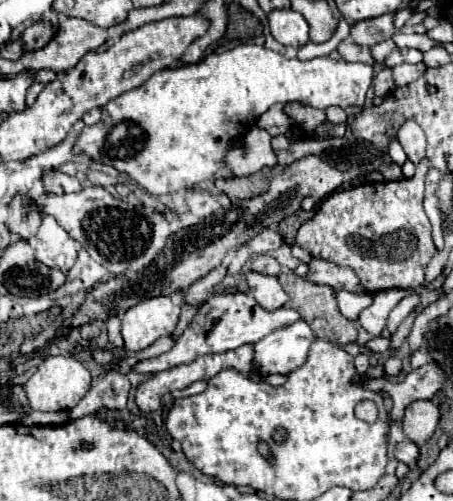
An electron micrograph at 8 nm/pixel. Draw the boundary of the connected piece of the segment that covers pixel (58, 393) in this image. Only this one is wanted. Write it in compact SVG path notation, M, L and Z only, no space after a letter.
M71 355L45 357L43 363L27 379L27 383L23 387L27 391L27 399L29 399L31 409L35 409L35 411L73 409L87 395L87 391L91 387L91 373L85 369L85 365L81 361L77 361Z

